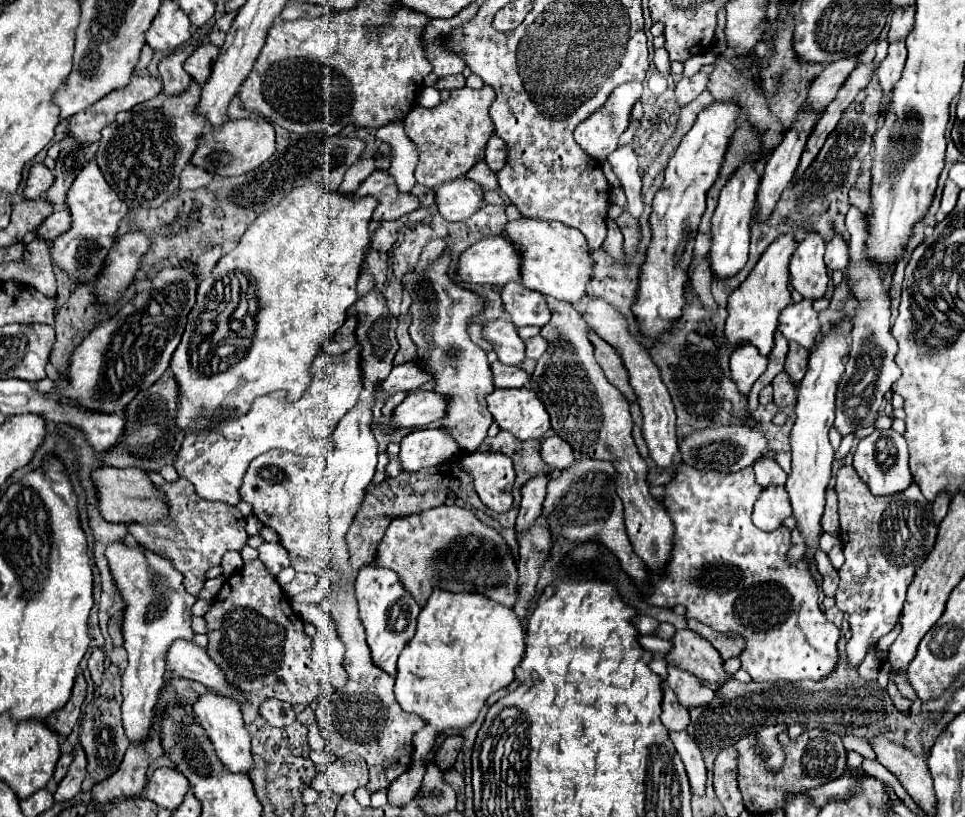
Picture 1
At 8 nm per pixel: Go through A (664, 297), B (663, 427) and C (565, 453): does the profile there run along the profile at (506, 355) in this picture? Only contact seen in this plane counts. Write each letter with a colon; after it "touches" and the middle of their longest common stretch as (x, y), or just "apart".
A: apart
B: apart
C: apart

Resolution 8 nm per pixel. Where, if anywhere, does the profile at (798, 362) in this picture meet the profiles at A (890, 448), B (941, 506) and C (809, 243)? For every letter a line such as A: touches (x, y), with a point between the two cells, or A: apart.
A: apart
B: apart
C: apart

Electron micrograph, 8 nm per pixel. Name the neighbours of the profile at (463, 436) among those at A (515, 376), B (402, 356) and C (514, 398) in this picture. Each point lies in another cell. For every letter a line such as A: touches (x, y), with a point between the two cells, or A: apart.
A: touches (491, 376)
B: touches (415, 347)
C: touches (487, 405)

